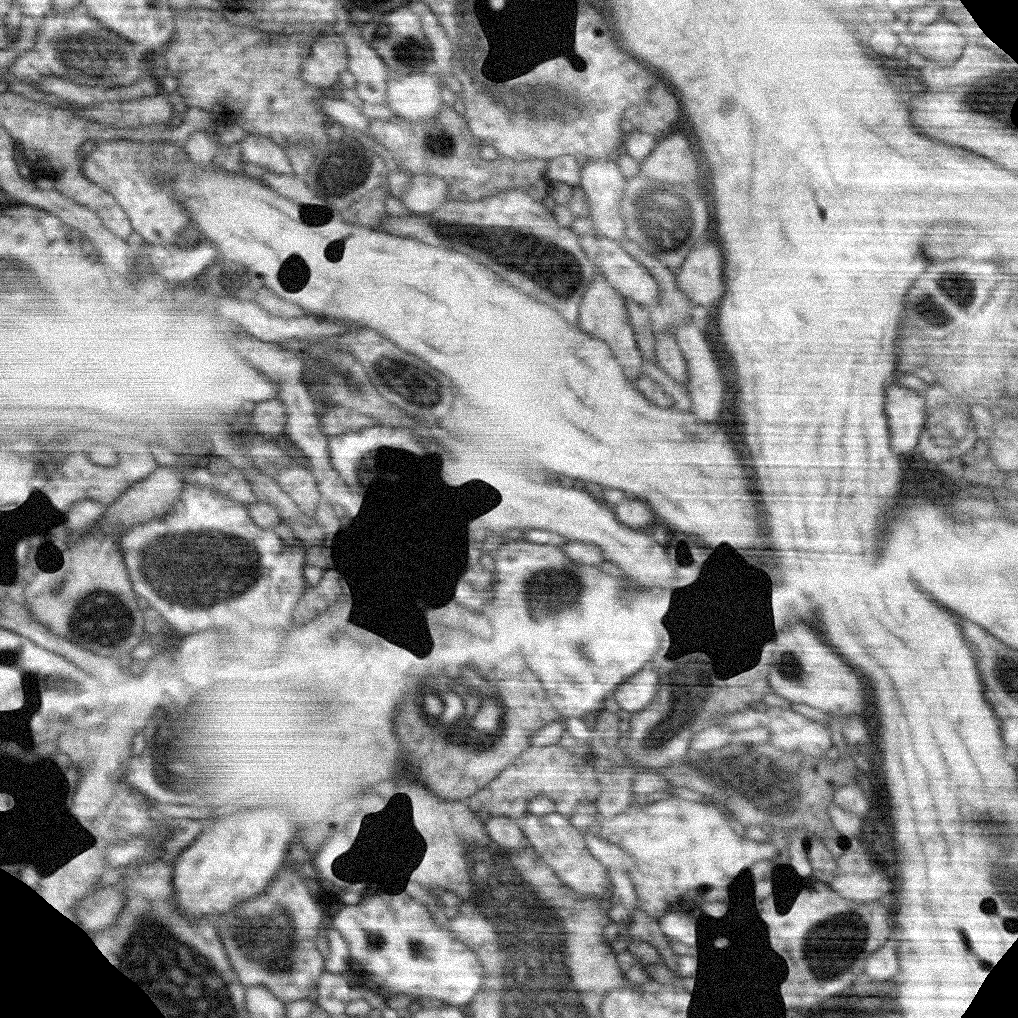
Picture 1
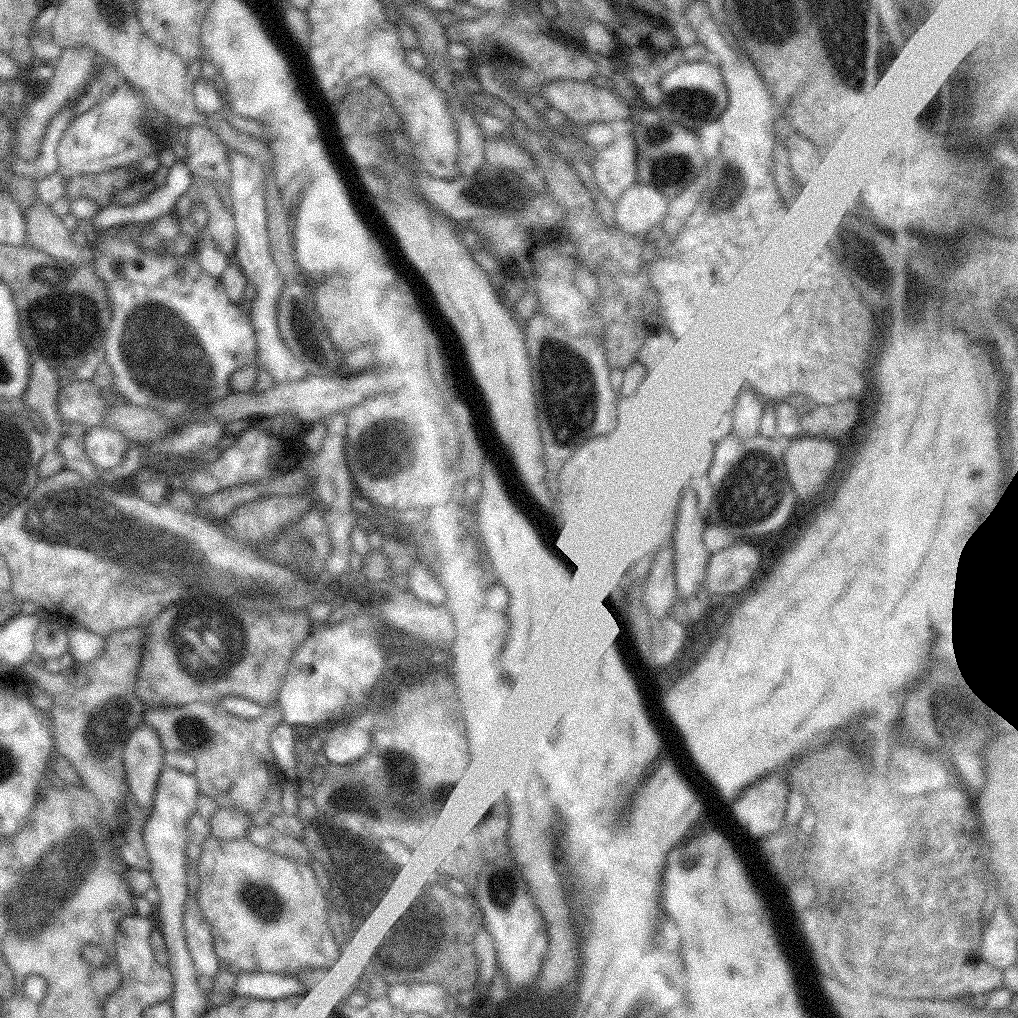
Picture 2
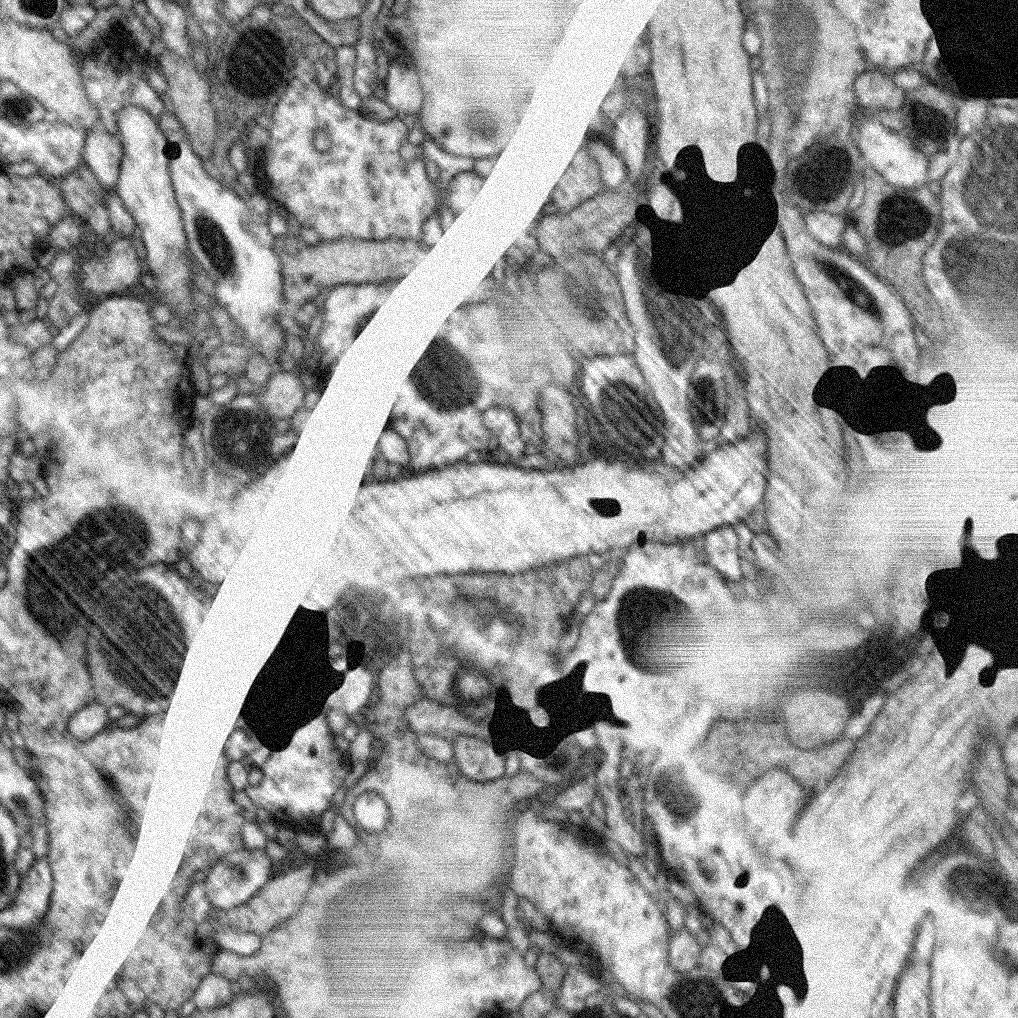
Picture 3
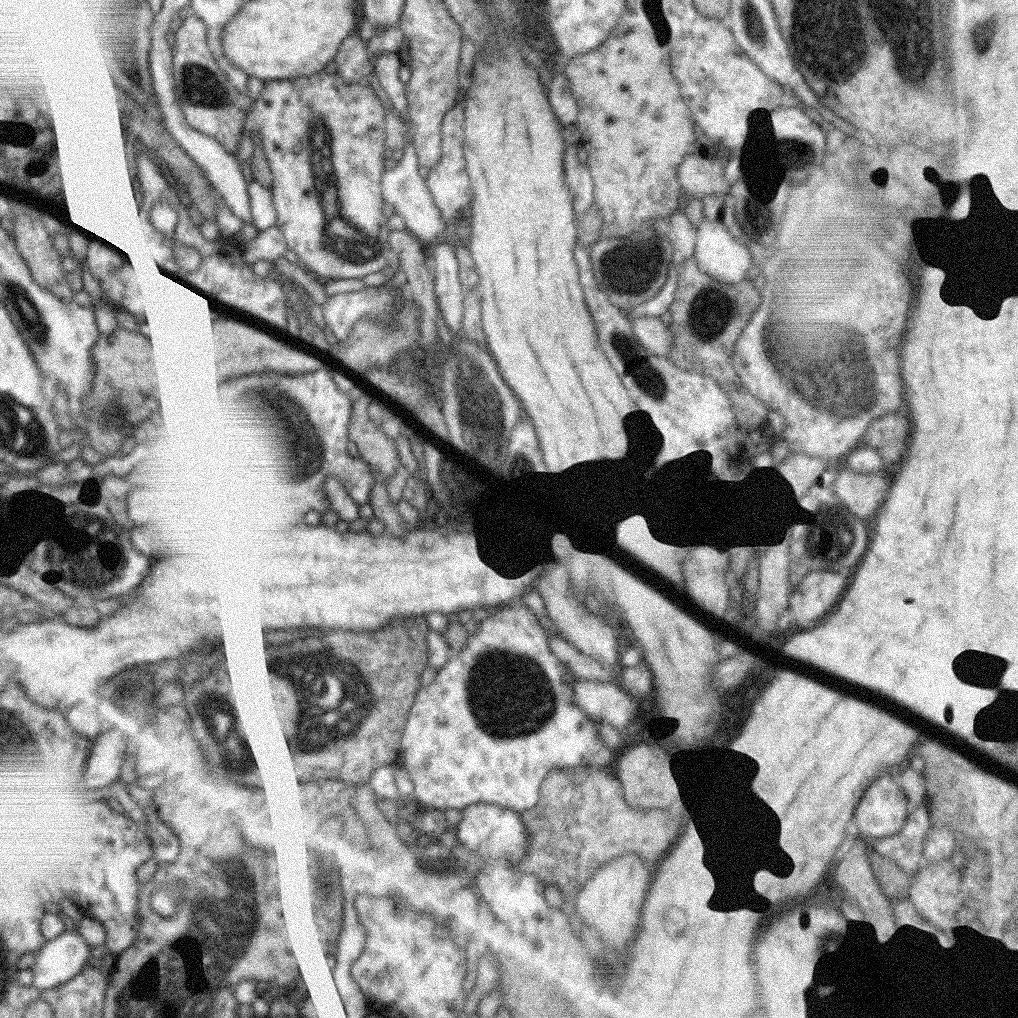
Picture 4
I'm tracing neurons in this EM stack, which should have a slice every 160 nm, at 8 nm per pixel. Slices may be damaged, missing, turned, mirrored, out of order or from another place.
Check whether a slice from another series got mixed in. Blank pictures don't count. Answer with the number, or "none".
none

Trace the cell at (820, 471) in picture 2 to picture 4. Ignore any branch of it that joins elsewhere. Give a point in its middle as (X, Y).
(862, 494)

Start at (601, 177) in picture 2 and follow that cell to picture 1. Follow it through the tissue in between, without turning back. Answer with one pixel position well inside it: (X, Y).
(371, 72)

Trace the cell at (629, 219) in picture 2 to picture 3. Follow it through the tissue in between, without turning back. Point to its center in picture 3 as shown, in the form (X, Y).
(901, 164)

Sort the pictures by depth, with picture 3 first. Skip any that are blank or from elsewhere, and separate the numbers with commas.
3, 4, 1, 2

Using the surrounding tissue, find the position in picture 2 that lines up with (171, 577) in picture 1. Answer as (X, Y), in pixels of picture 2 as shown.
(146, 349)

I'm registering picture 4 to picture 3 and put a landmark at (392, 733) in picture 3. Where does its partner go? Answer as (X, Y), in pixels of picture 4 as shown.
(187, 810)

